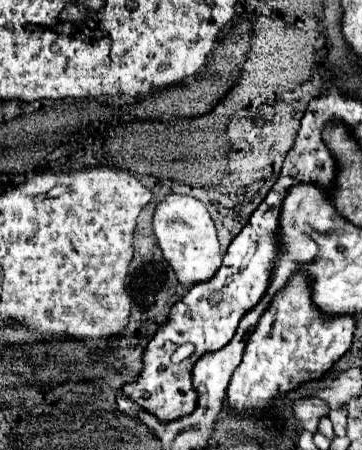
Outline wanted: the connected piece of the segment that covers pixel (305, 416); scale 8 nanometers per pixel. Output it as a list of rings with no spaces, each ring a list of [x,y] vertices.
[[[321,398],[297,400],[295,406],[293,406],[293,412],[295,412],[295,418],[301,422],[301,426],[305,430],[309,430],[311,434],[315,434],[317,426],[319,426],[319,420],[329,414],[329,406]]]

